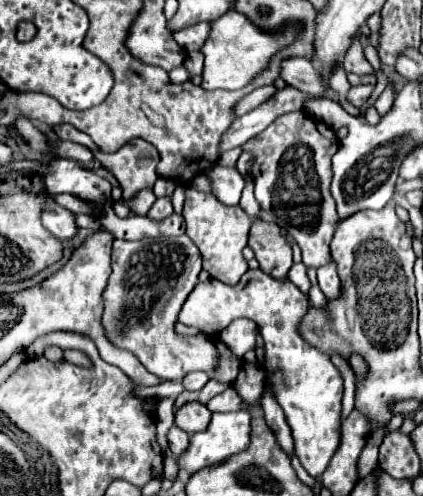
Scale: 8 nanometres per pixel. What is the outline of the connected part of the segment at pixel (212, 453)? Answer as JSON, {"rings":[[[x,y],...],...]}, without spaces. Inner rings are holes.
{"rings":[[[240,410],[240,412],[214,412],[208,430],[190,436],[190,448],[188,448],[188,452],[184,456],[180,456],[178,466],[188,470],[188,472],[198,472],[204,466],[220,464],[228,456],[234,456],[234,454],[242,452],[250,444],[250,420],[252,420],[252,416],[250,416],[248,410]]]}

